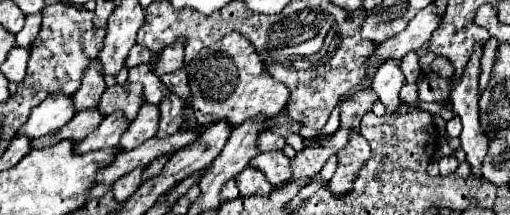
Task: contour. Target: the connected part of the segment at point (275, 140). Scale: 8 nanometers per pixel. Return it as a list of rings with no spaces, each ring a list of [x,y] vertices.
[[[263,131],[257,135],[259,151],[275,151],[275,149],[283,149],[283,145],[285,145],[285,137],[275,135],[271,131]]]

